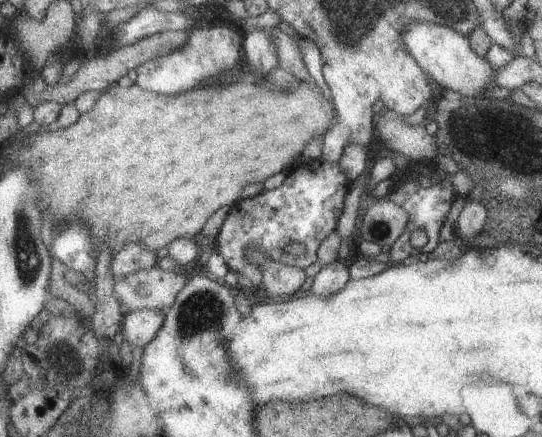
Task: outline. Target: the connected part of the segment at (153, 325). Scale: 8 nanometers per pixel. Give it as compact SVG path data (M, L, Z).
M151 309L128 311L122 319L122 338L132 348L143 348L154 336L163 322L163 314Z

